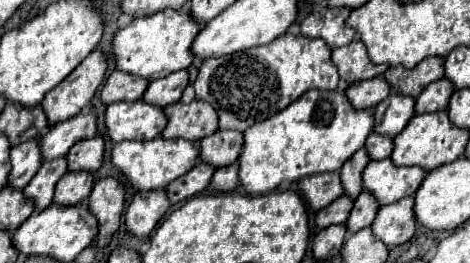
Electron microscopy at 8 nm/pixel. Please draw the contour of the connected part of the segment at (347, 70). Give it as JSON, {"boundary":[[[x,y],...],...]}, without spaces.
{"boundary":[[[354,39],[346,47],[334,49],[332,51],[332,61],[338,67],[340,79],[346,81],[346,83],[378,77],[388,69],[388,65],[376,65],[376,63],[370,61],[370,57],[366,53],[366,47],[362,45],[360,39]]]}

